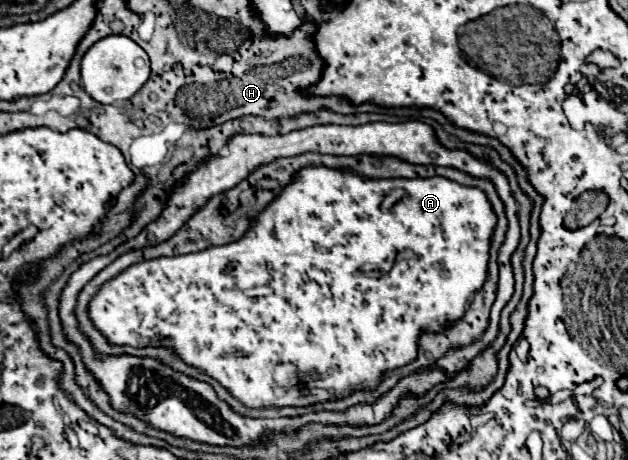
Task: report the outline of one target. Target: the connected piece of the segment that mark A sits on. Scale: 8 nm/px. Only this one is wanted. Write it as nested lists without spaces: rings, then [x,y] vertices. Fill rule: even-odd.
[[[304,166],[300,168],[300,172],[296,172],[292,182],[284,186],[282,192],[262,212],[258,212],[256,218],[252,218],[248,232],[240,240],[232,244],[224,244],[224,246],[210,246],[200,252],[190,252],[190,254],[180,254],[180,256],[162,256],[162,258],[142,260],[138,264],[132,264],[126,270],[122,270],[118,276],[114,276],[112,280],[100,286],[100,290],[92,296],[88,304],[88,316],[92,324],[104,334],[110,346],[118,344],[118,346],[144,348],[146,344],[158,346],[166,342],[166,348],[172,348],[174,354],[182,362],[218,380],[246,408],[264,410],[264,408],[282,408],[282,406],[294,406],[294,408],[316,406],[316,404],[324,404],[330,400],[346,398],[356,390],[374,390],[382,382],[386,372],[398,370],[418,358],[420,334],[424,332],[444,334],[446,330],[452,328],[452,324],[464,318],[466,306],[470,304],[470,296],[482,290],[488,278],[490,244],[492,244],[496,224],[498,224],[498,218],[494,214],[494,208],[488,196],[480,188],[464,186],[444,176],[364,178],[352,168]],[[396,188],[402,188],[404,196],[398,198],[392,206],[384,206],[386,196]],[[278,364],[292,364],[296,368],[296,374],[290,376],[286,382],[278,384],[274,380],[274,368]]]

